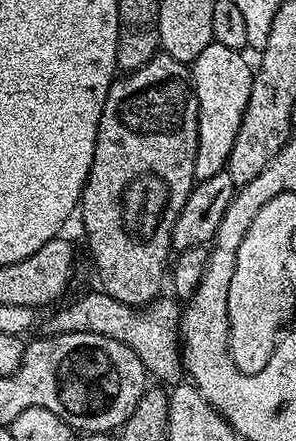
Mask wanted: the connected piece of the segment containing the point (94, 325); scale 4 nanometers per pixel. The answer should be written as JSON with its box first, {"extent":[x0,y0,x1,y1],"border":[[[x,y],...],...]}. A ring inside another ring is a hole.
{"extent":[59,291,185,387],"border":[[[102,291],[87,293],[64,309],[59,317],[63,324],[60,326],[65,333],[96,333],[109,339],[117,339],[117,343],[125,343],[141,359],[148,374],[154,380],[155,377],[159,380],[156,382],[174,387],[185,377],[179,335],[181,305],[178,300],[166,296],[160,296],[149,305],[136,307],[121,303],[113,299],[113,295]]]}

